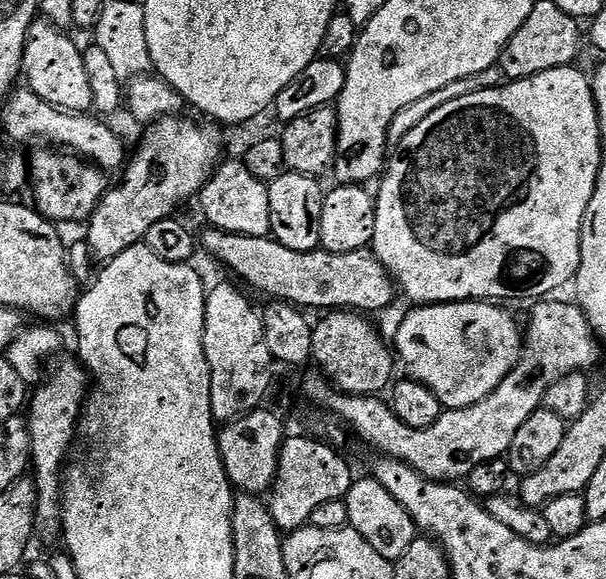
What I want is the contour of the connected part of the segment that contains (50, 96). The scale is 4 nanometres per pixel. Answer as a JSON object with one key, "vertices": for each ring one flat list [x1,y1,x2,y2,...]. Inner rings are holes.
{"vertices":[[36,19,25,43,22,76,26,84,45,103,66,109,68,113,87,113,93,103,93,91,85,76,83,49,66,37,64,30,46,19]]}

